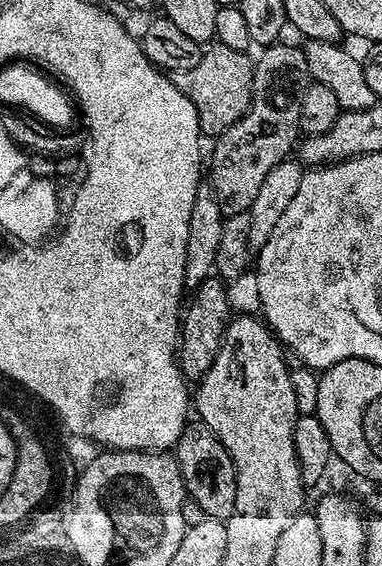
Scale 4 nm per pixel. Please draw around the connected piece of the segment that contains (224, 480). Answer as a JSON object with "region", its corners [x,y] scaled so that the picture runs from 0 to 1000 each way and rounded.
{"region":[[[526,746],[490,747],[461,786],[461,811],[487,876],[508,882],[510,894],[529,903],[521,906],[552,919],[599,915],[618,894],[618,837],[607,809],[576,774]]]}

